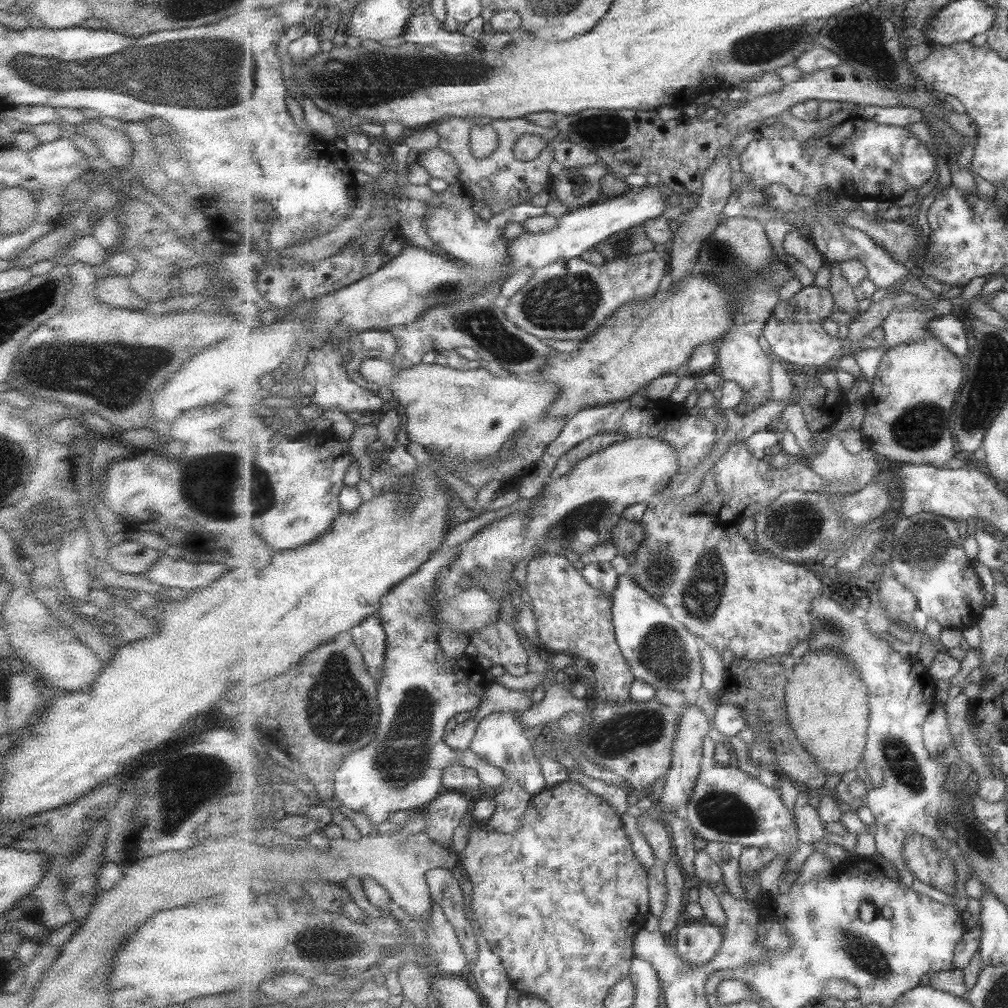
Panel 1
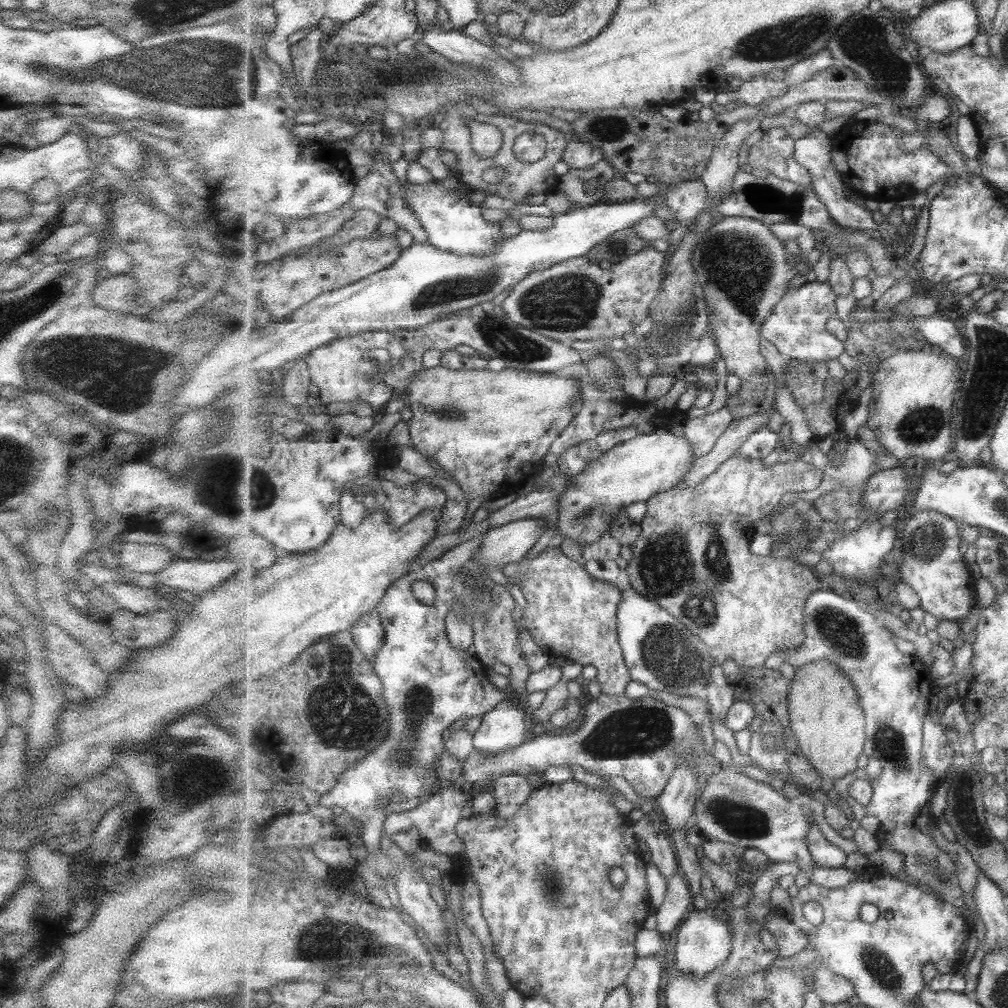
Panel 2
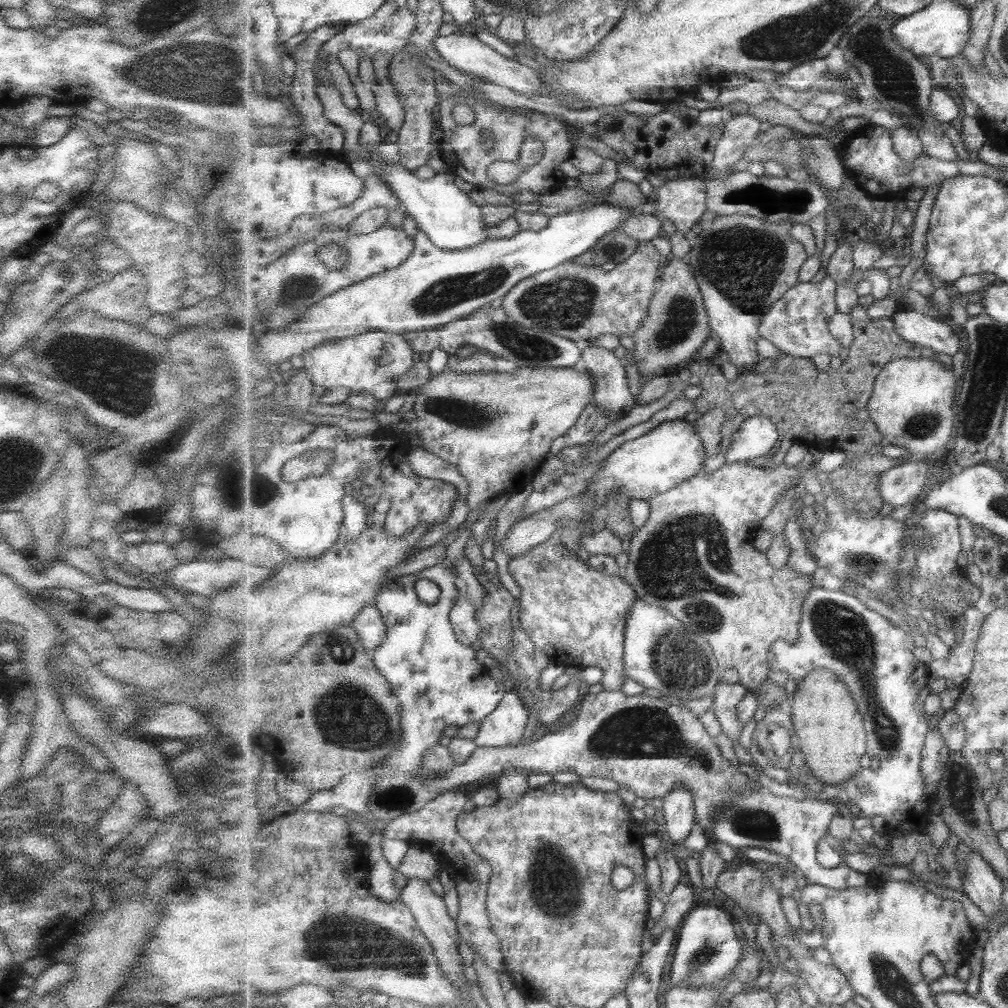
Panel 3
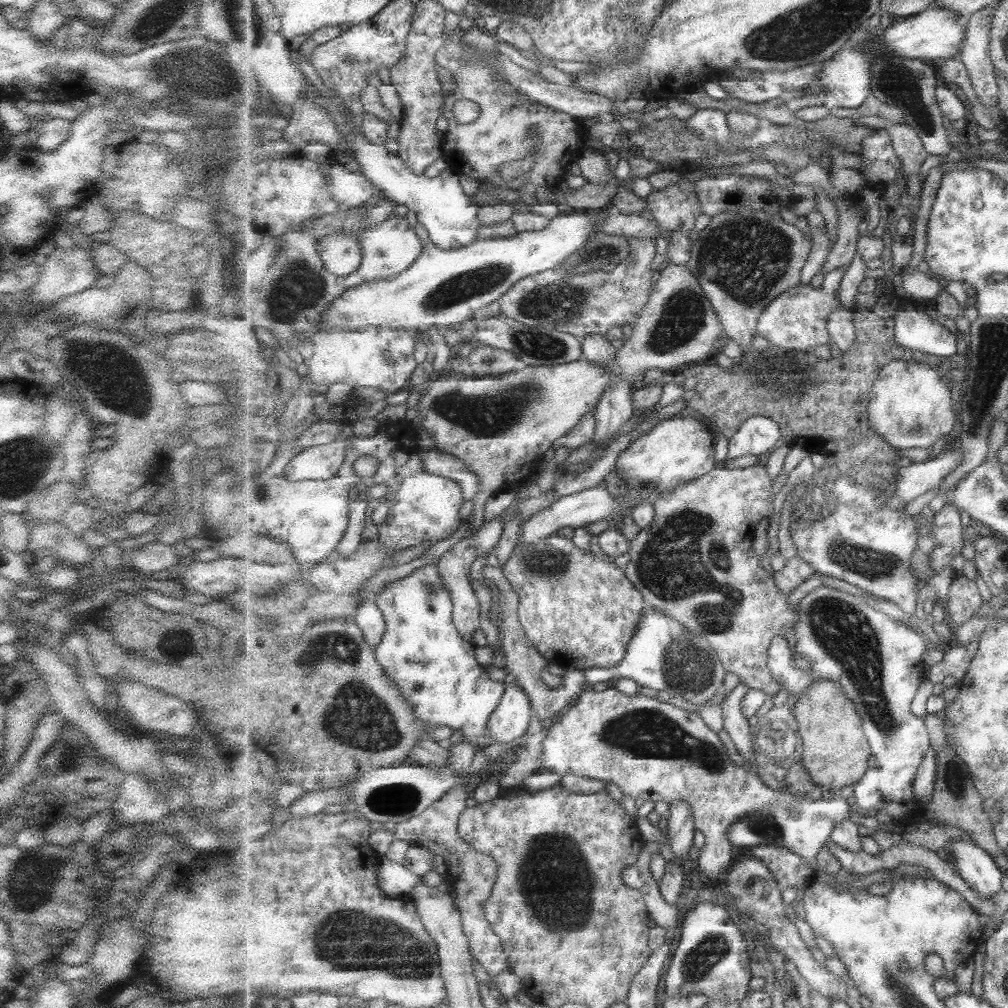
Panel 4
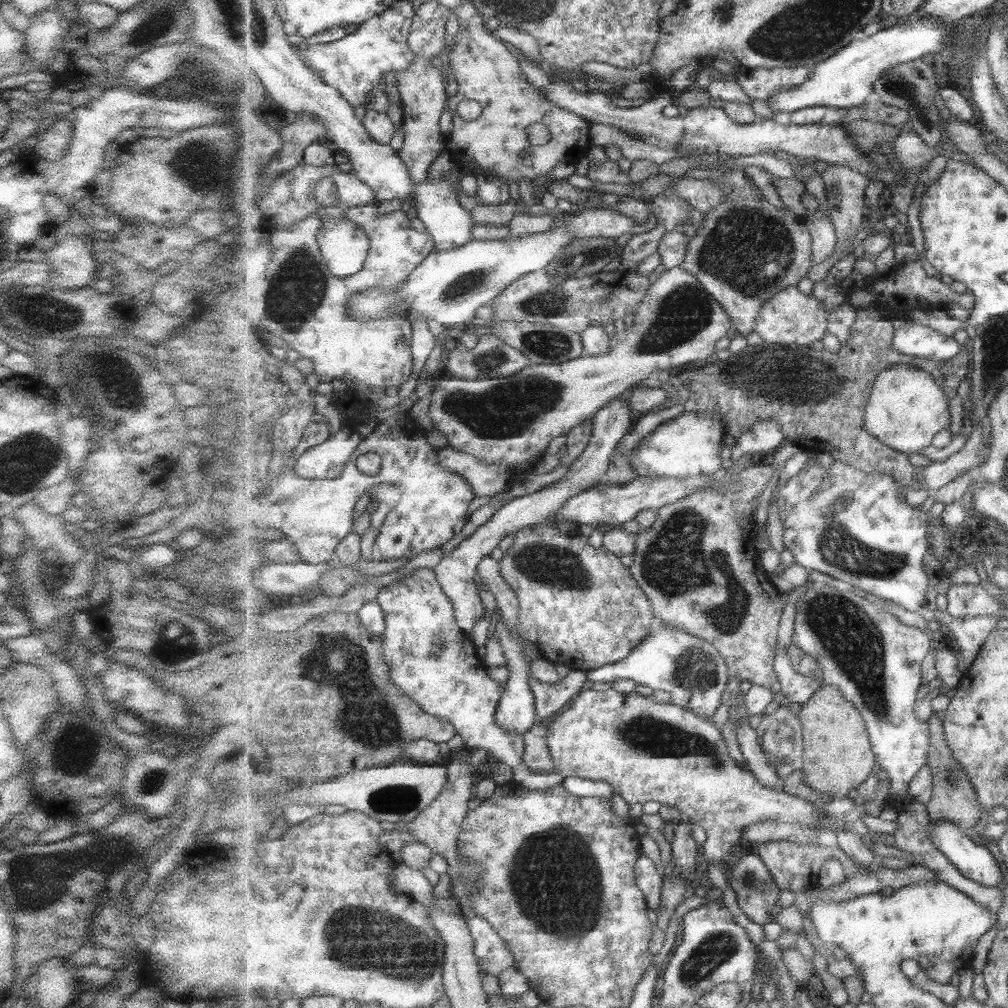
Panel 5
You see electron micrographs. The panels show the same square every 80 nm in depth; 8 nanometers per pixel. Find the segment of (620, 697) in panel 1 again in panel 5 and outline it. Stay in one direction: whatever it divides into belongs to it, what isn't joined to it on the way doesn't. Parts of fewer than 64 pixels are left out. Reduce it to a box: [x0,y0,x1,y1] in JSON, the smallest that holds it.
[500,525,657,670]

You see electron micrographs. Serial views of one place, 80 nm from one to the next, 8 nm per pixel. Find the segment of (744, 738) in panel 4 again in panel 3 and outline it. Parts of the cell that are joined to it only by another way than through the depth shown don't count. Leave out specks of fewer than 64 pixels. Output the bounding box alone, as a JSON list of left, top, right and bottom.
[713,682,748,743]

